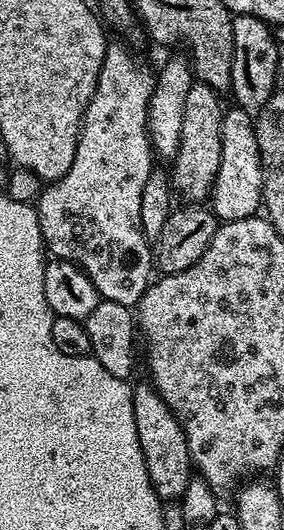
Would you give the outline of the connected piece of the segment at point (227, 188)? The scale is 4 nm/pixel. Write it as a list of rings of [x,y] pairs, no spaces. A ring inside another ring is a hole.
[[[228,107],[224,110],[222,159],[218,163],[218,175],[210,194],[210,208],[221,222],[255,217],[262,209],[266,161],[256,138],[257,122],[252,117],[253,114],[247,109]]]

